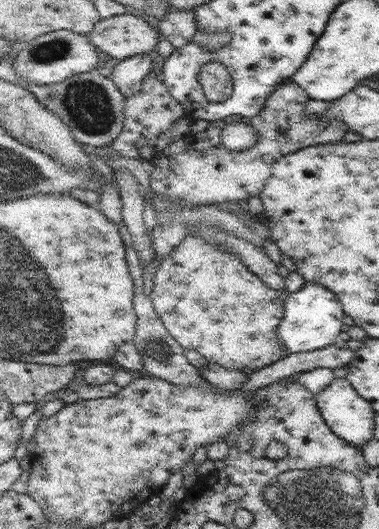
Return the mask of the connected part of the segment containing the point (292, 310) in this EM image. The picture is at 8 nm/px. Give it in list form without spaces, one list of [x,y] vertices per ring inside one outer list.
[[[307,282],[301,291],[292,292],[286,302],[287,313],[280,327],[280,336],[288,355],[327,348],[341,333],[344,309],[341,309],[340,298],[326,285]]]

